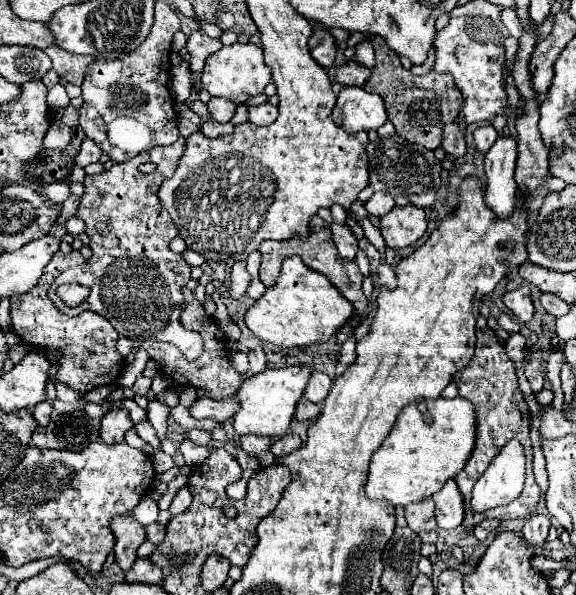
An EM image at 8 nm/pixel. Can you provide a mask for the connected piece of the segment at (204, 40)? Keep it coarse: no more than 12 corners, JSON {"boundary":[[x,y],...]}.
{"boundary":[[201,29],[187,39],[191,71],[199,73],[223,43]]}

